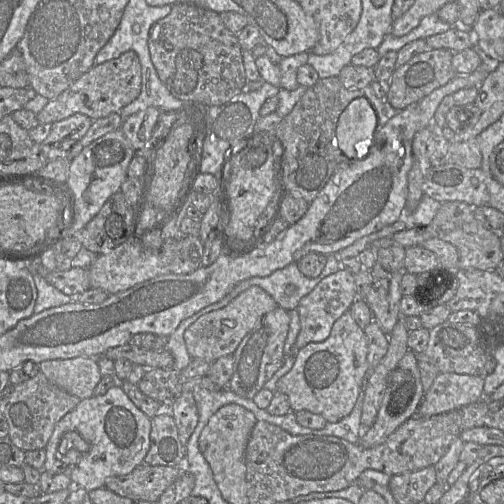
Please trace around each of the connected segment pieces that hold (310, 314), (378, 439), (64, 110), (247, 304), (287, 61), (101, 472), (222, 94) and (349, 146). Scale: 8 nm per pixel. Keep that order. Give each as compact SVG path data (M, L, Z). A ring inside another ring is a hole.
M340 268L336 273L323 278L311 292L301 298L297 306L300 331L290 351L290 356L295 357L301 348L311 342L321 342L329 337L334 322L349 311L353 302L358 298L354 276L350 271Z
M408 350L397 367L390 372L377 418L370 428L363 430L358 444L365 448L371 448L385 442L399 426L416 415L424 394L416 354Z
M127 51L117 58L94 65L57 98L49 100L37 114L37 118L41 124L53 124L76 113L84 114L92 120L104 118L120 112L123 107L134 101L141 92L141 86L139 57L134 51Z
M251 286L237 295L225 307L200 316L184 332L186 349L191 358L210 364L220 357L234 354L242 339L261 319L278 307L275 300L259 286Z
M302 52L284 57L275 64L266 55L255 59L261 78L278 87L292 91L299 87L297 70L300 66L308 63L309 52Z
M116 384L103 395L94 395L90 398L82 399L74 410L68 412L56 423L45 447L46 458L43 470L51 474L65 473L73 482L74 487L82 487L86 491L104 488L107 478L126 475L138 465L144 463L145 456L150 448L150 432L151 419L134 405L121 388L121 385ZM72 431L78 432L90 446L87 453L81 453L73 448L65 452L65 454L59 454L61 439L66 433Z
M176 3L171 12L157 21L150 29L148 46L157 74L173 96L184 103L205 108L228 102L245 90L247 79L242 48L237 35L224 25L220 14L192 3Z
M365 97L353 99L340 114L336 125L339 149L349 159L361 159L358 150L374 142L377 114Z

